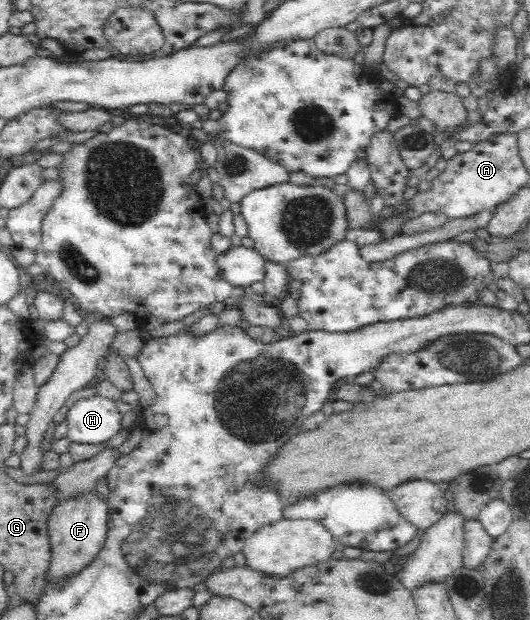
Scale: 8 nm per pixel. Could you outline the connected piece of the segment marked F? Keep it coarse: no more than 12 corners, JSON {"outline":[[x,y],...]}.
{"outline":[[63,498],[49,519],[48,575],[67,576],[103,548],[109,498]]}

